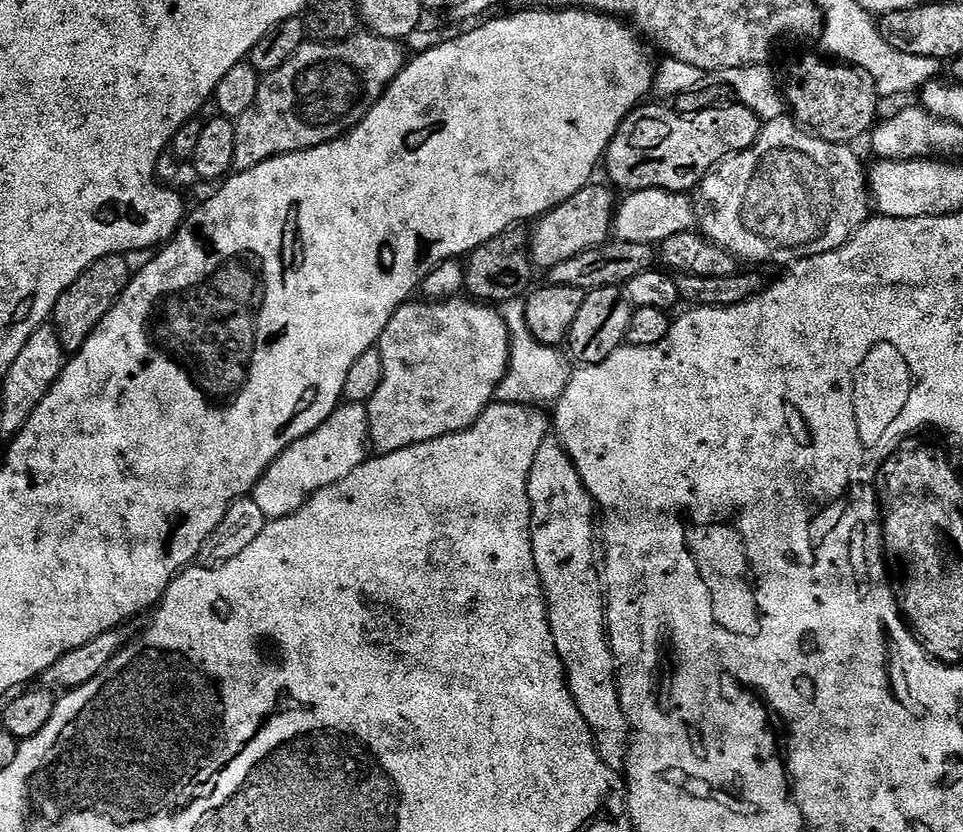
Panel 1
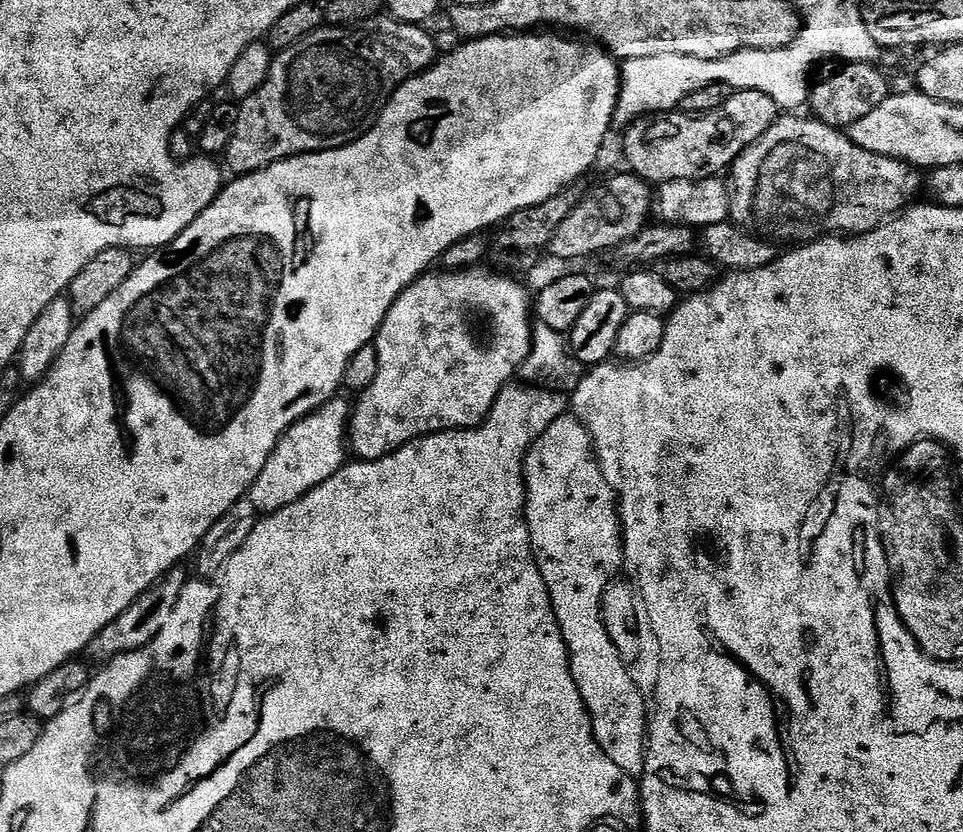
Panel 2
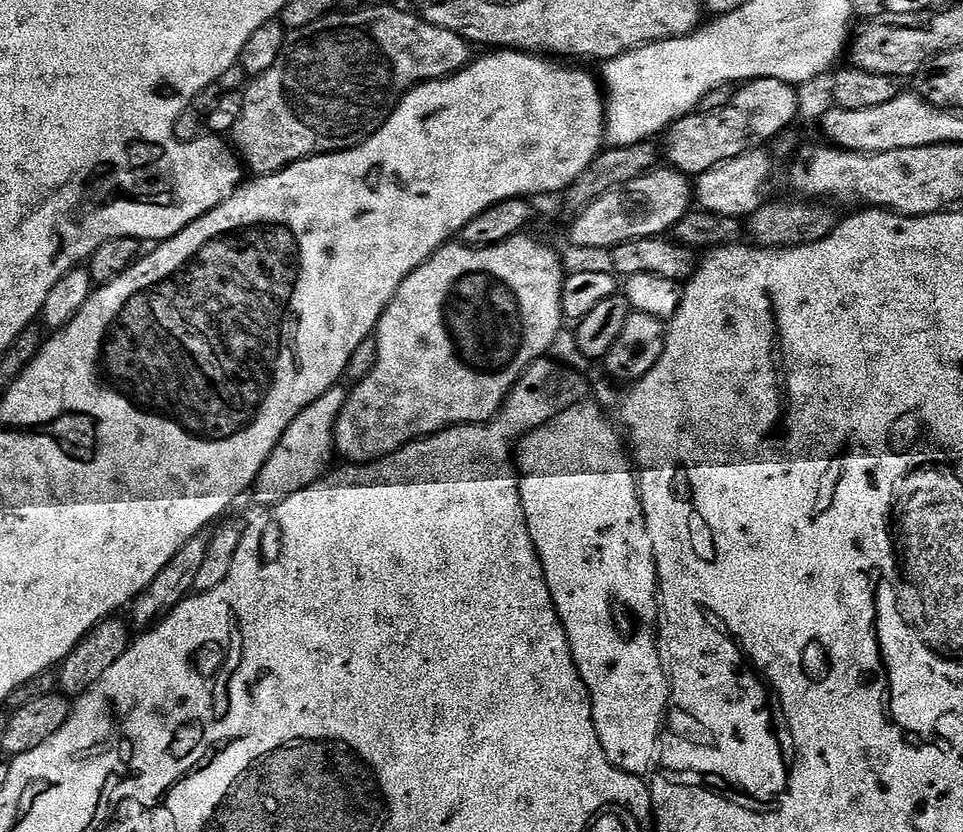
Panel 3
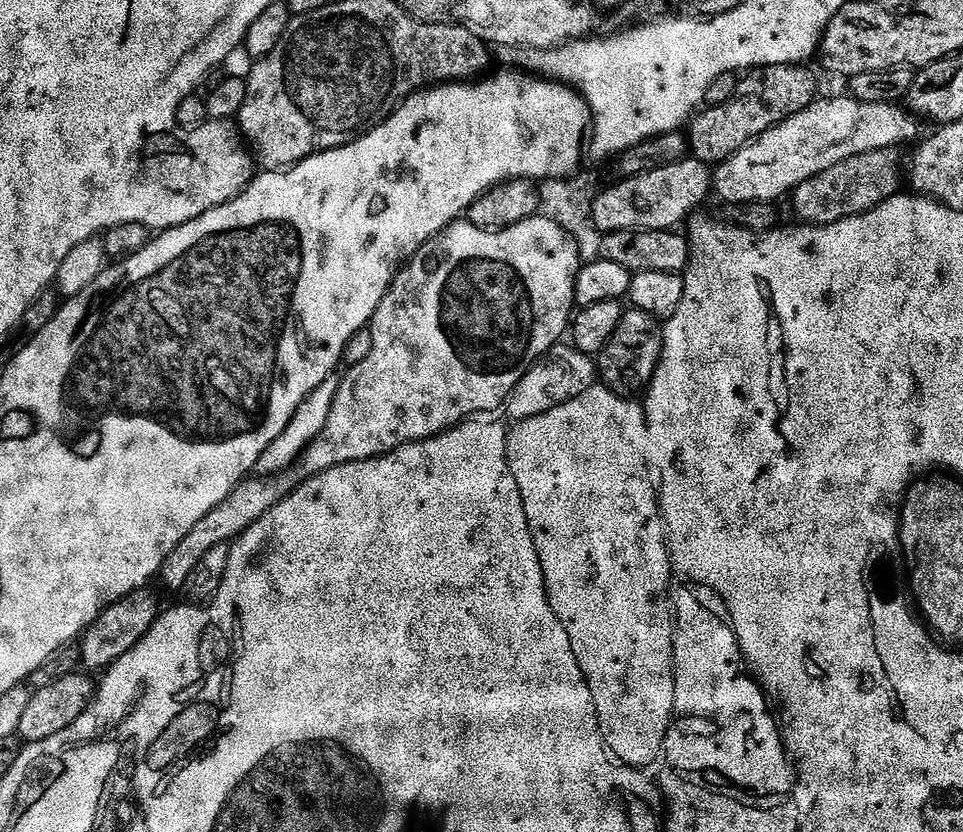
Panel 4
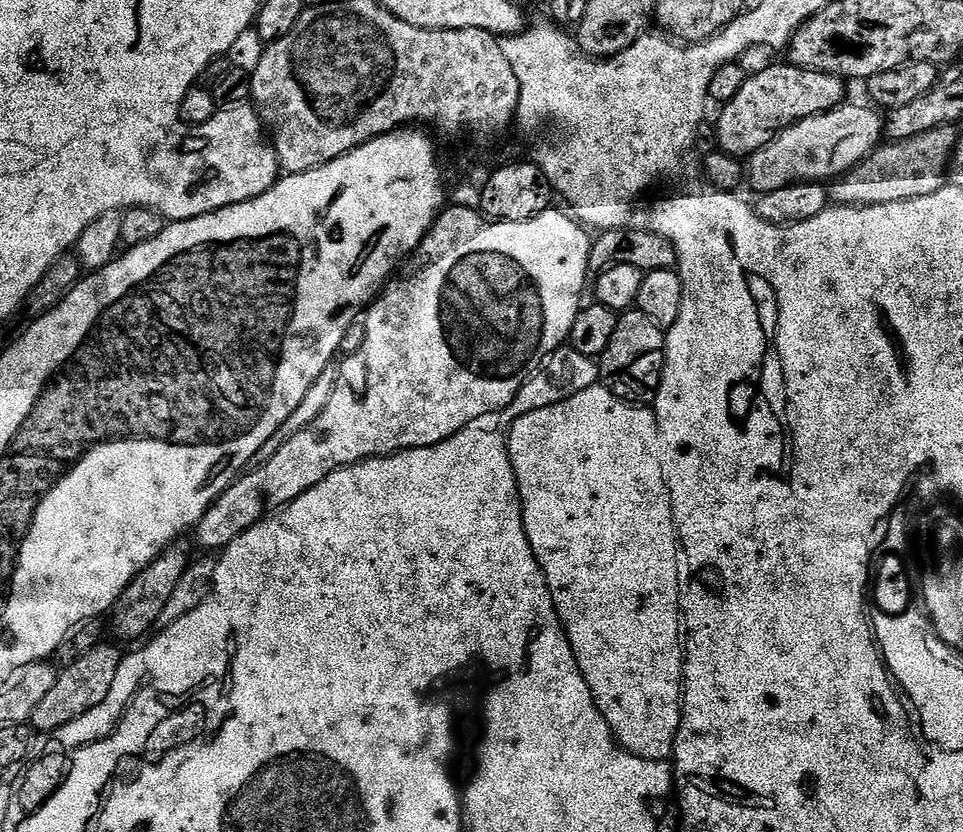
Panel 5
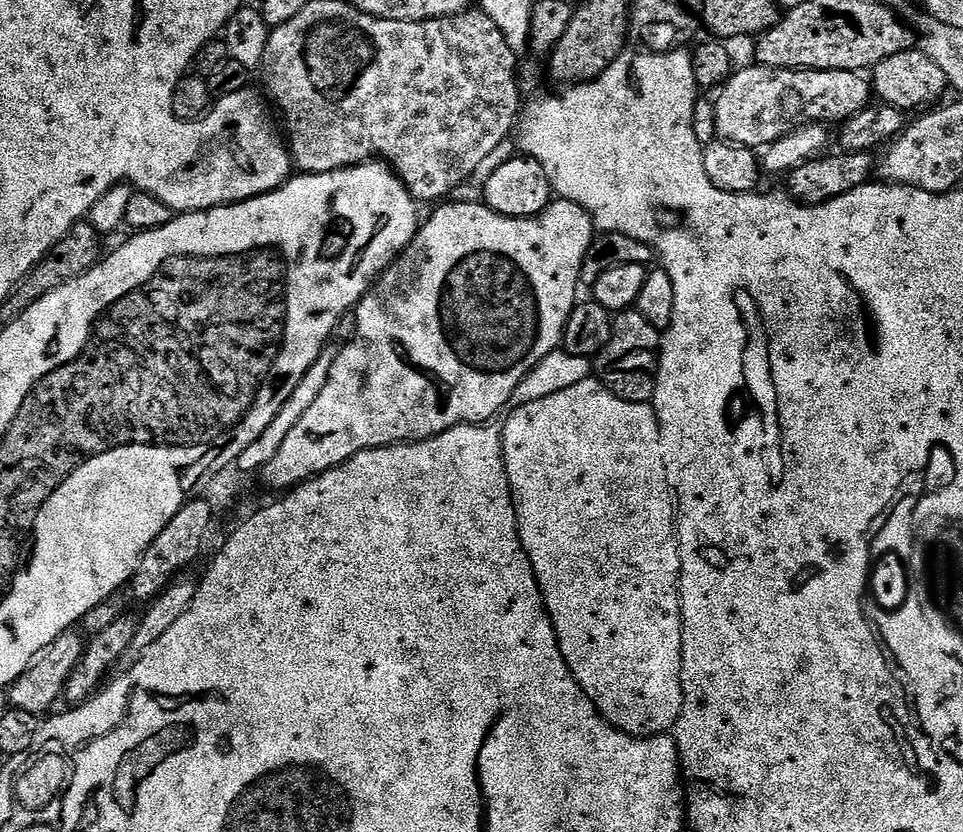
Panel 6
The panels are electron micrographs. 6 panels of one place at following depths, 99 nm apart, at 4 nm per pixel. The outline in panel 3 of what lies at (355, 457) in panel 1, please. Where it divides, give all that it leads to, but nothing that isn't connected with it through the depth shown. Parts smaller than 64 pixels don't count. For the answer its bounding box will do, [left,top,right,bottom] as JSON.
[251,386,348,506]

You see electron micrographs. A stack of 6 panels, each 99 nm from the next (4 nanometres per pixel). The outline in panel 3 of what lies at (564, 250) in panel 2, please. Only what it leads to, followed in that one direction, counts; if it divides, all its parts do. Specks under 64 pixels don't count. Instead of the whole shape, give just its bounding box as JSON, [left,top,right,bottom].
[570,166,694,250]

